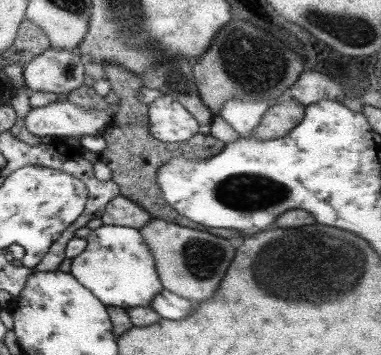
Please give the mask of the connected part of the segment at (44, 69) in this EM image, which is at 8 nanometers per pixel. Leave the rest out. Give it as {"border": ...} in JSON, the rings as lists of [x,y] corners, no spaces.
{"border":[[[76,49],[44,50],[23,66],[24,86],[29,92],[47,90],[64,97],[81,86],[83,66],[87,62],[86,56],[81,56]]]}

